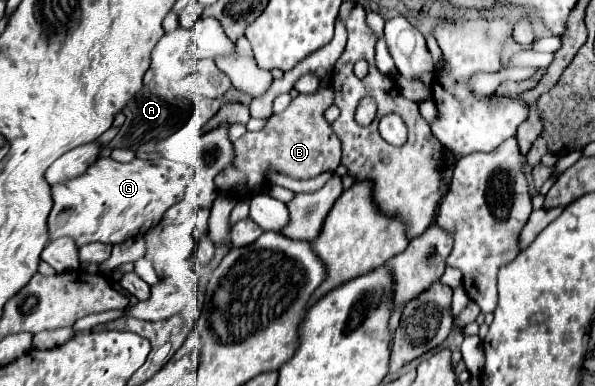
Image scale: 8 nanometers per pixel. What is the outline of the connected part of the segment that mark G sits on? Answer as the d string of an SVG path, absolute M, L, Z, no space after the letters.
M98 158L88 170L86 174L80 174L76 178L70 178L66 182L54 184L52 186L52 200L54 200L54 208L50 212L48 218L48 228L50 228L50 240L60 238L60 236L70 236L74 238L74 242L78 246L90 244L90 242L104 242L104 244L118 244L124 242L132 236L144 234L146 230L150 230L152 226L156 226L164 212L180 202L184 198L184 188L188 184L188 180L192 178L192 168L190 166L180 166L174 164L170 160L158 158L158 160L140 160L134 158L132 162L122 164L120 162L112 162L108 164L110 158Z

